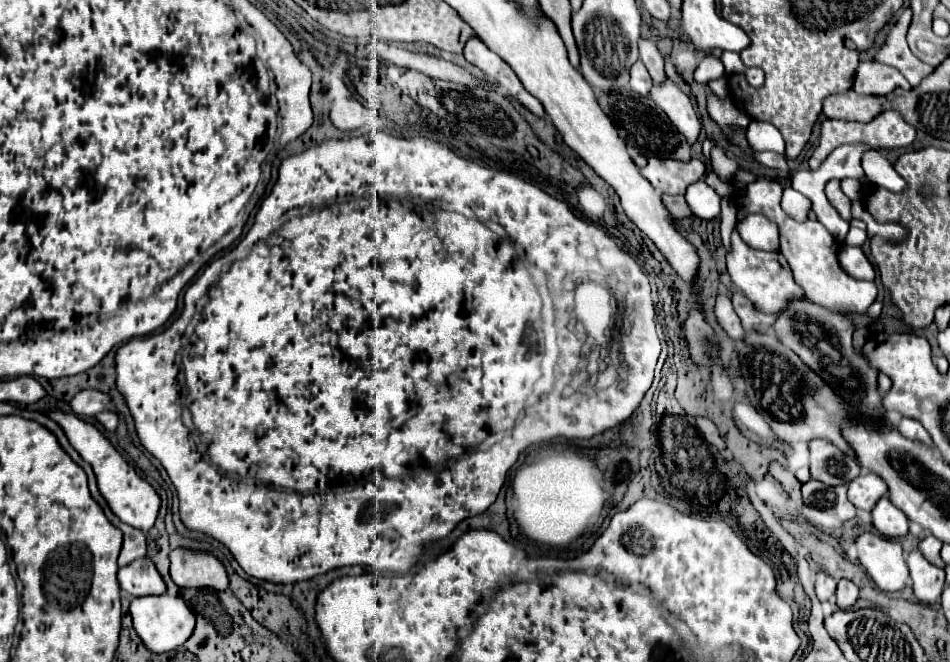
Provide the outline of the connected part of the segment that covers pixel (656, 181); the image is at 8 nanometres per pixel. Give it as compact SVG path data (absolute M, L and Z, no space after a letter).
M648 157L648 163L642 169L642 175L662 193L684 195L688 185L696 183L706 172L706 165L697 158L688 162L672 157Z

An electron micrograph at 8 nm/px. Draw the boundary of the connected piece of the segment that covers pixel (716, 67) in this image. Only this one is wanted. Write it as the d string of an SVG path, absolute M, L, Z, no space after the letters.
M706 53L704 59L700 61L696 73L694 73L694 79L696 79L698 83L708 83L708 81L718 79L718 77L722 77L722 75L724 75L724 65L722 65L722 61L720 61L718 57Z

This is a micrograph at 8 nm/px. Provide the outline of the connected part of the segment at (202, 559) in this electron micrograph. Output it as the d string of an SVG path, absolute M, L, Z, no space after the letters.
M176 547L170 551L170 575L180 587L210 587L228 589L228 575L224 565L206 551Z

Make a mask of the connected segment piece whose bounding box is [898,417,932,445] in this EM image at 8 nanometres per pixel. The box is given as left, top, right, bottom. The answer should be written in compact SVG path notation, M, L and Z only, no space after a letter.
M902 417L900 423L898 423L898 431L908 439L916 439L916 441L932 445L932 439L928 437L928 431L922 427L920 421L914 421L910 417Z

